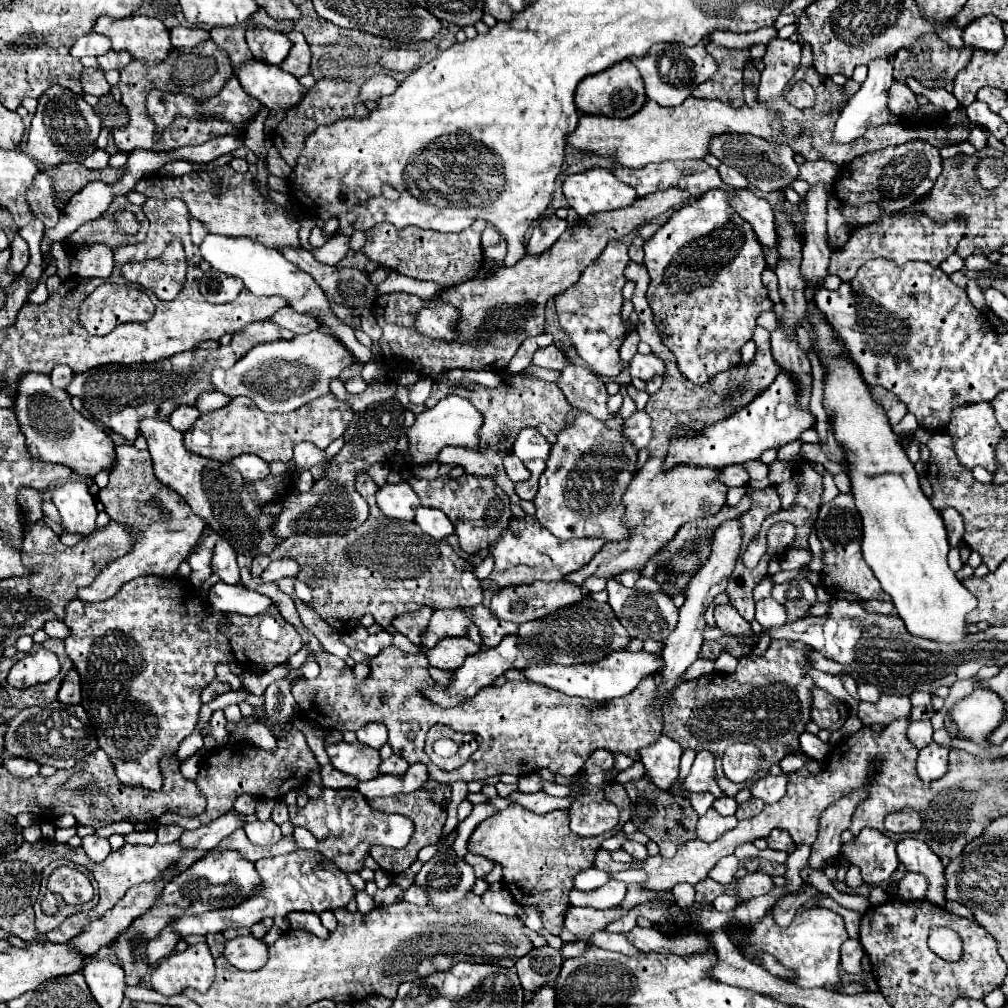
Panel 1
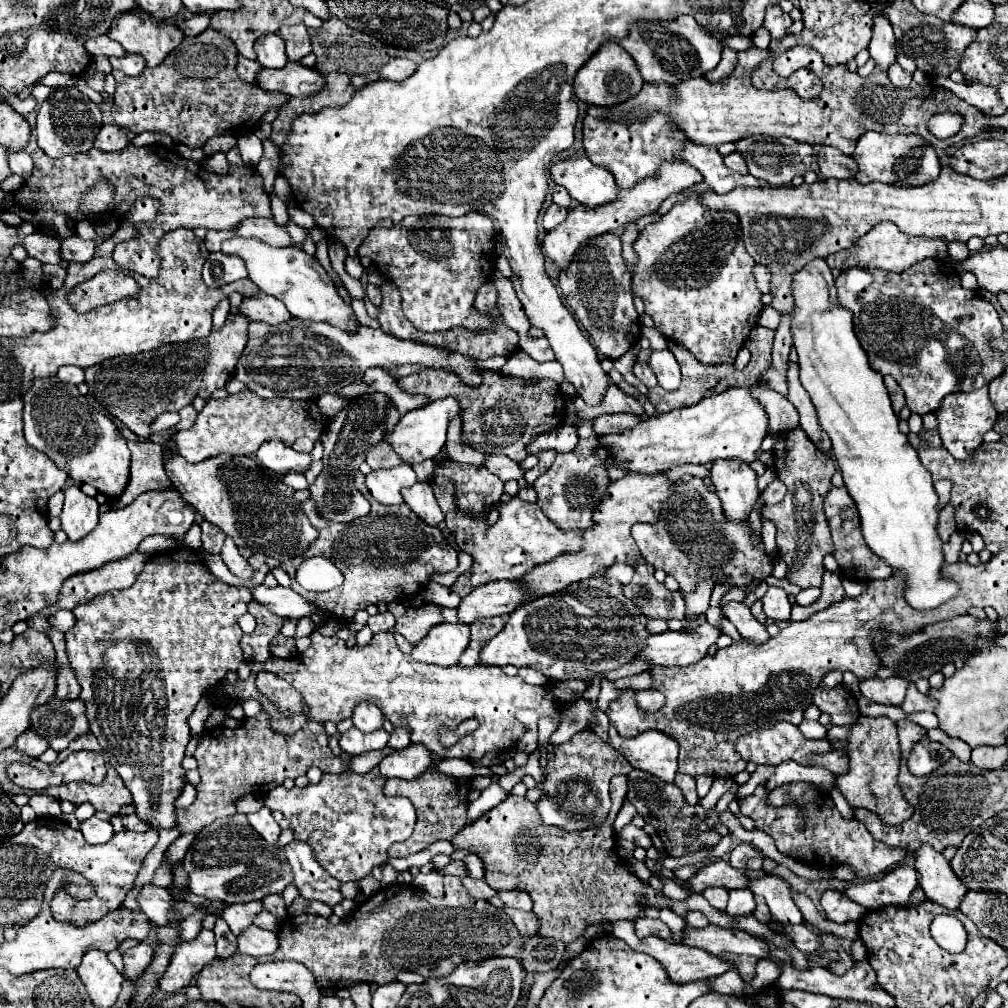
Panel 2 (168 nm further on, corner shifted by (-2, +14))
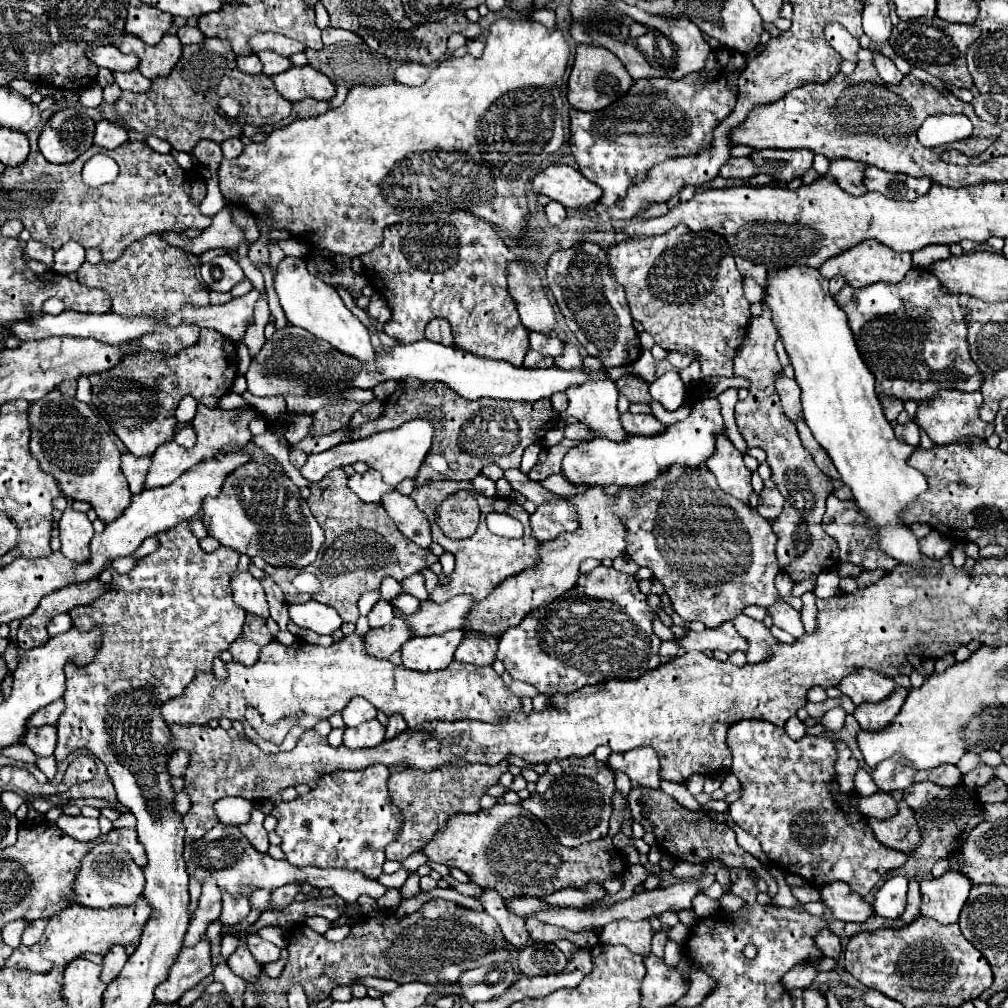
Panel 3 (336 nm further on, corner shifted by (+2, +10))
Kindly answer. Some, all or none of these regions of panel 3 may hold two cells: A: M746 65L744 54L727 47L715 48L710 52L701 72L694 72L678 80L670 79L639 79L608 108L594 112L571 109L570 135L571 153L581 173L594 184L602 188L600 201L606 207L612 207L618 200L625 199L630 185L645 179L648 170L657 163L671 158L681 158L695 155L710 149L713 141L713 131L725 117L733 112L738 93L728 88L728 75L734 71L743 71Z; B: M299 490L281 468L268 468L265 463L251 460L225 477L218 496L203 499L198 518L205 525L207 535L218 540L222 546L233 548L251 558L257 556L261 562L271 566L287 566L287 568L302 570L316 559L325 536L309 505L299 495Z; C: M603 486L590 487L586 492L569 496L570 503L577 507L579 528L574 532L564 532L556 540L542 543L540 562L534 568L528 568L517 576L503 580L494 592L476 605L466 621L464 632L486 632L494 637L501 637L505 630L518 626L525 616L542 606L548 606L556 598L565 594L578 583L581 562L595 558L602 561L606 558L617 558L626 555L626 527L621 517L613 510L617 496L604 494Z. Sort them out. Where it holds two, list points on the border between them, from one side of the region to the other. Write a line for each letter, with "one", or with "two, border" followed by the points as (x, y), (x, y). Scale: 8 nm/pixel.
A: one
B: one
C: one

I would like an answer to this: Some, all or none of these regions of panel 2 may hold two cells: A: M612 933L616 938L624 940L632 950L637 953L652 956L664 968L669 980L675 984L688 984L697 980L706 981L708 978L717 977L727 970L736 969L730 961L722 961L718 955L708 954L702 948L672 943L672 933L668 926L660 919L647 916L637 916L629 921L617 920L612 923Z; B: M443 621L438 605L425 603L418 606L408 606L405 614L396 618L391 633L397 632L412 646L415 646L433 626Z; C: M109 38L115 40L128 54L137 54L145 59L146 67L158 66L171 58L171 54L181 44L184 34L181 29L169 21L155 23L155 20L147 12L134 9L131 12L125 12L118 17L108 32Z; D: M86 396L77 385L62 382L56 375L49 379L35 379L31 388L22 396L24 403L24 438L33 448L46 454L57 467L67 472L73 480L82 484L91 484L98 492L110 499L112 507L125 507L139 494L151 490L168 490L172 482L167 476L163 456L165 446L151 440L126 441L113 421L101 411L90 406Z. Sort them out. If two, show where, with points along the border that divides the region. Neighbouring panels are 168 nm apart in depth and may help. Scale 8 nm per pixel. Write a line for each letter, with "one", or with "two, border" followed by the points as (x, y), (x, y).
A: two, border (629, 921), (632, 923), (634, 932), (639, 937), (657, 935), (671, 941)
B: one
C: one
D: two, border (128, 441), (128, 482), (119, 497), (111, 501)

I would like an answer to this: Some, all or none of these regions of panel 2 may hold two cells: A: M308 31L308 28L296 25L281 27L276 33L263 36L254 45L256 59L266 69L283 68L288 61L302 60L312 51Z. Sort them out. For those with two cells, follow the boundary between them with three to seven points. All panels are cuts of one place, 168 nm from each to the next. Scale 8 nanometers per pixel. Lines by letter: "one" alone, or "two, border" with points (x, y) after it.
A: two, border (275, 33), (284, 43), (284, 50), (288, 60)

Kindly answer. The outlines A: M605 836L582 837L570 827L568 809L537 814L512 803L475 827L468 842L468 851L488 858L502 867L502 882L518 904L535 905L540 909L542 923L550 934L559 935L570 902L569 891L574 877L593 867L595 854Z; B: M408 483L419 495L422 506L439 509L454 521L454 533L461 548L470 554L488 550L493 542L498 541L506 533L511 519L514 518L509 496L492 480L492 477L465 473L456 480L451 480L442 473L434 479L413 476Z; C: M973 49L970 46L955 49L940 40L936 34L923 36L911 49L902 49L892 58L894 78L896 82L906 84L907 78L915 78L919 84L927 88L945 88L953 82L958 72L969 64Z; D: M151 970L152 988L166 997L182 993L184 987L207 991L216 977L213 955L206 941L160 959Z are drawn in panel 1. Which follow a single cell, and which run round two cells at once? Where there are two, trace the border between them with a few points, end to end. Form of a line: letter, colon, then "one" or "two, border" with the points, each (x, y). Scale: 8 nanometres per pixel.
A: one
B: one
C: one
D: one

